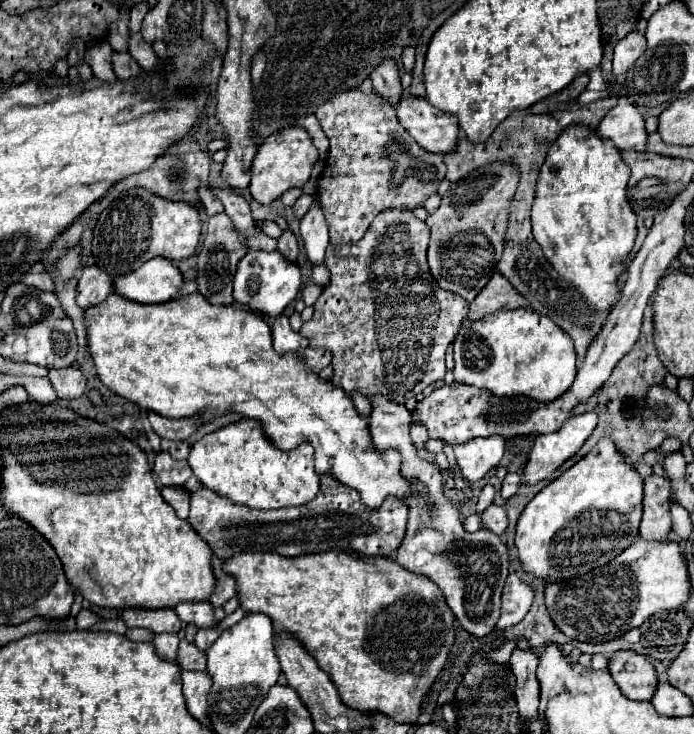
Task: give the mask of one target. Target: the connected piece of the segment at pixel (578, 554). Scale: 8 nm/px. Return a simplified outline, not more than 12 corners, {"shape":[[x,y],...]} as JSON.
{"shape":[[602,438],[524,508],[522,568],[560,582],[634,540],[644,480]]}

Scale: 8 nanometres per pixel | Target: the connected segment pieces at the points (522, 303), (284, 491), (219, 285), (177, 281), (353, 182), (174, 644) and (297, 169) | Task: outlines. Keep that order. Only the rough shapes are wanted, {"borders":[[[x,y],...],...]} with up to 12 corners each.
{"borders":[[[494,274],[470,304],[468,320],[528,306],[504,276]],[[240,420],[188,462],[204,486],[260,510],[308,504],[314,448],[282,452]],[[226,214],[208,218],[198,254],[198,294],[230,306],[248,252]],[[166,258],[118,276],[114,292],[142,304],[174,300],[184,284]],[[370,78],[322,104],[316,200],[334,246],[446,174]],[[154,634],[152,646],[162,660],[176,662],[176,634]],[[304,128],[268,136],[252,198],[270,204],[310,180],[318,150]]]}

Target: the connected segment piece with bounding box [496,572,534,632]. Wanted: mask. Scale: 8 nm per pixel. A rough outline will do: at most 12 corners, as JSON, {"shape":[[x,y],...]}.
{"shape":[[510,572],[496,630],[518,624],[534,600],[532,586]]}

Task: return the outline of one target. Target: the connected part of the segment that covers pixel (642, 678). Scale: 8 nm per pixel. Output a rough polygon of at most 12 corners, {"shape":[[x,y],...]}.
{"shape":[[618,650],[608,672],[626,698],[650,700],[654,666],[632,650]]}

